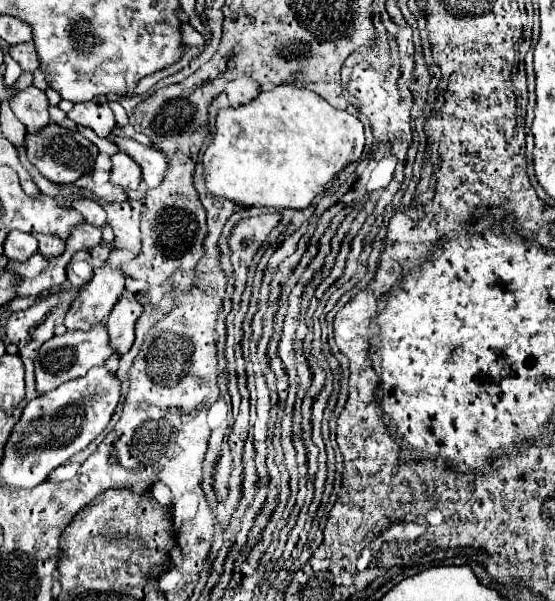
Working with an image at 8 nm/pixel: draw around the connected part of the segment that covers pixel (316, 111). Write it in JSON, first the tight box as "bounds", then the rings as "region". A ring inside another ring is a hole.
{"bounds":[203,83,365,209],"region":[[[281,83],[269,91],[261,91],[253,101],[241,107],[227,107],[217,113],[213,139],[203,153],[203,175],[209,193],[229,199],[241,207],[273,207],[273,209],[305,209],[313,197],[325,193],[327,183],[349,163],[361,157],[365,147],[363,123],[347,113],[331,107],[321,95],[309,89]],[[301,169],[301,179],[285,179],[281,171]]]}

